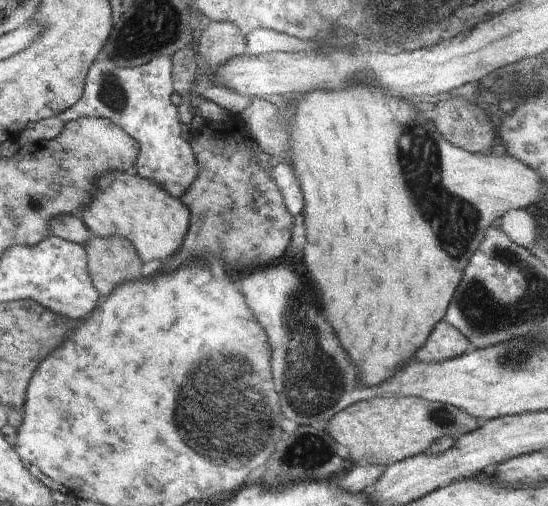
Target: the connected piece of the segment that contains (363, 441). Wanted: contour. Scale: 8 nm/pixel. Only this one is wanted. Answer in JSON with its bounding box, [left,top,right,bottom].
[326,397,488,467]

